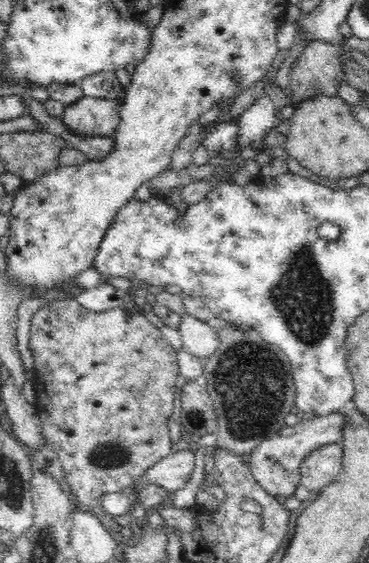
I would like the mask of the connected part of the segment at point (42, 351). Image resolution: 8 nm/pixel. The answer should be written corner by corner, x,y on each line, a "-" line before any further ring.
65,296
59,297
53,302
47,302
42,305
32,316
31,334
29,336
29,348
34,358
33,387
36,393
35,407
40,418
40,425
46,439
46,442
52,446
52,449
58,454
61,466
65,472
62,482
75,500
76,506
85,508
92,513
105,513
104,506
99,505
99,499
104,494
113,492
130,492
139,478
143,476
148,469
154,467
156,462
172,455
172,439
168,430
168,418
172,413
172,407
176,409
174,397
179,396
179,390
176,389
176,379
181,380
179,373
179,364
177,361
177,352
165,341
160,328
152,324
144,313
131,313
123,307
115,307
106,311
92,311
82,307
76,299

